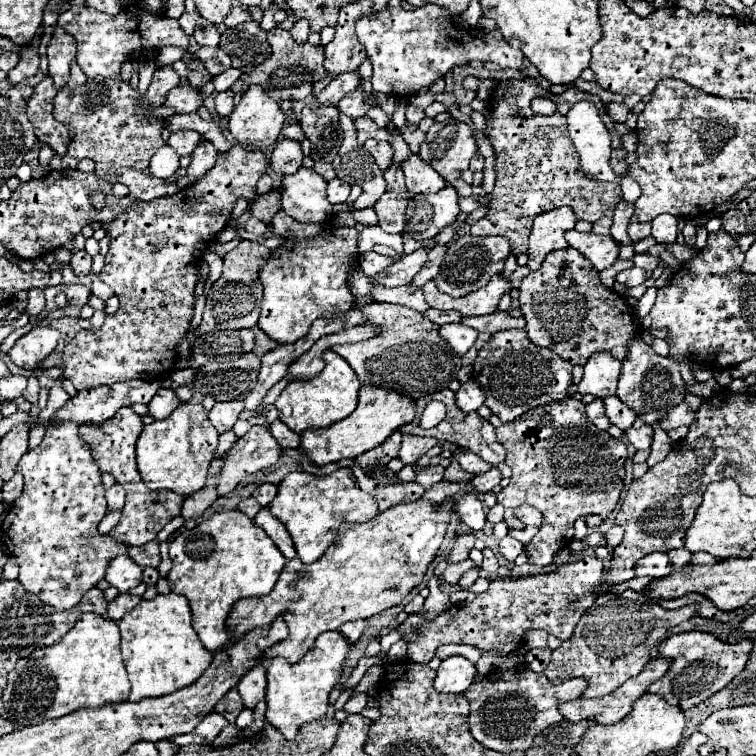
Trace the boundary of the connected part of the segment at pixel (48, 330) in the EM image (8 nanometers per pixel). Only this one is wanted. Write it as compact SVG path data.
M34 327L30 333L22 335L10 349L10 359L14 365L24 369L34 369L44 357L48 357L60 339L60 331L54 327Z

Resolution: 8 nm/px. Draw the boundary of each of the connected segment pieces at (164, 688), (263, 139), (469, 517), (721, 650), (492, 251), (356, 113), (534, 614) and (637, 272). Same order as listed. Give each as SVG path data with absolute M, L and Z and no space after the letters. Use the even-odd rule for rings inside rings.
M156 595L154 599L142 599L130 613L118 621L122 633L122 657L132 683L130 701L142 701L146 697L162 697L192 685L210 665L212 653L200 643L192 629L190 603L182 595Z
M252 85L234 107L228 119L228 131L244 147L266 149L278 141L284 121L286 117L280 105L276 105L260 85Z
M466 493L454 503L454 511L470 529L482 529L486 523L484 503L478 499L476 493Z
M684 631L668 637L668 641L660 643L660 657L668 657L672 661L668 673L648 687L648 693L662 695L668 703L690 709L700 705L704 699L726 687L748 663L752 651L752 639L744 639L738 643L726 643L704 631Z
M472 233L456 235L452 243L448 243L448 253L444 257L444 265L440 275L436 277L436 285L440 291L452 295L452 297L464 297L480 287L484 287L492 275L502 273L504 261L510 253L508 239L504 237L476 237Z
M360 89L348 93L348 95L338 103L338 109L340 109L342 113L346 113L348 117L352 117L352 119L364 117L370 107L372 107L372 101L368 101L368 97L364 97L364 93L360 93Z
M592 555L582 557L576 563L562 565L546 575L528 575L528 577L504 577L490 583L488 591L476 595L472 603L452 605L442 611L436 619L424 619L420 615L408 615L404 623L398 625L398 631L408 639L406 660L426 665L434 657L434 649L446 643L466 643L482 651L500 651L514 653L524 643L524 633L530 629L544 629L568 641L580 615L596 601L596 589L604 581L604 561ZM410 629L422 629L422 637L412 637Z
M632 267L632 269L626 269L626 271L620 271L616 275L616 281L620 281L622 285L626 287L636 287L636 285L642 285L646 281L646 271L640 269L640 267Z

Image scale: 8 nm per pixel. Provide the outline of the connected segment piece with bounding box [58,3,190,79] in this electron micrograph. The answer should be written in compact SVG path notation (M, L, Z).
M136 3L130 7L124 7L118 15L108 15L102 11L96 11L92 7L80 7L74 5L68 11L60 13L58 25L64 27L78 43L78 55L76 63L86 73L88 79L94 77L116 77L120 75L120 67L126 59L140 59L146 53L156 53L162 47L174 45L184 51L190 47L190 37L182 31L176 19L170 19L162 15L160 11L150 11L144 5Z

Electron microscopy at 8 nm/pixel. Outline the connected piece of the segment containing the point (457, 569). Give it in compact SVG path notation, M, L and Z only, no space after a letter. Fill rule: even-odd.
M466 559L466 561L460 561L460 563L452 563L446 567L446 571L442 573L442 577L448 581L448 583L458 583L458 579L468 571L468 569L474 569L476 563L472 559Z

